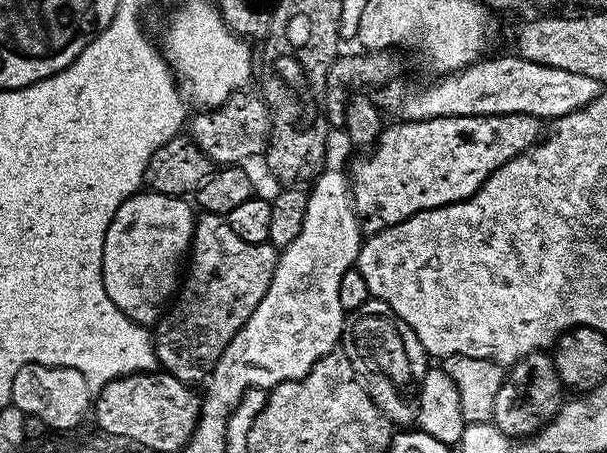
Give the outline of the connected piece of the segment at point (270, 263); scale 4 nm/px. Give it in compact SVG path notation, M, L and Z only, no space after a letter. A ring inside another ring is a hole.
M201 212L195 218L188 273L185 272L171 313L170 310L163 312L152 333L158 365L181 381L205 382L224 347L267 293L279 256L277 248L269 242L250 244L240 239L223 214ZM188 319L194 319L194 349L178 349L178 325Z

